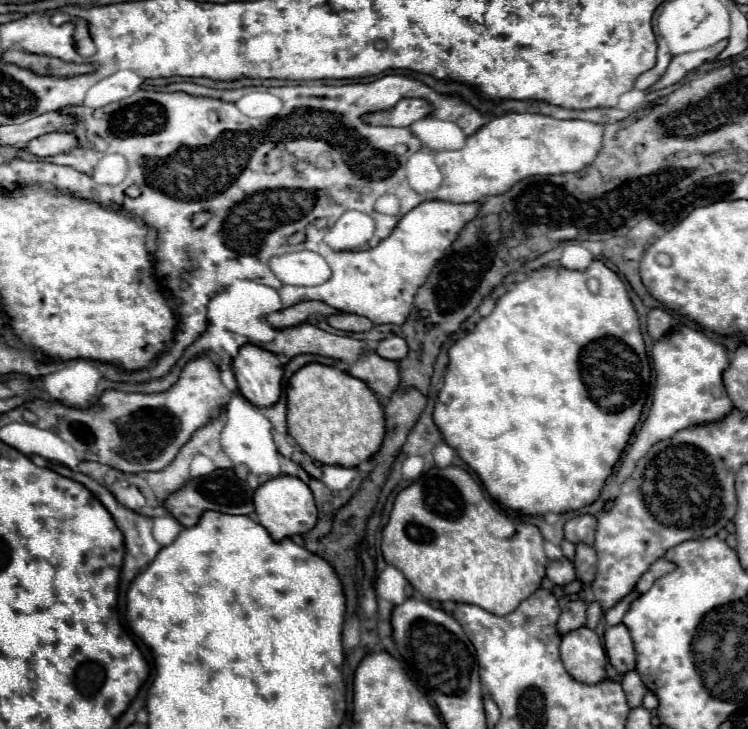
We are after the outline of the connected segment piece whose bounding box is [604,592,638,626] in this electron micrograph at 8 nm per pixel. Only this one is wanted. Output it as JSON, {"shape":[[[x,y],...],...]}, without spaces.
{"shape":[[[630,592],[630,594],[624,596],[624,598],[614,606],[614,608],[610,608],[610,610],[604,614],[606,624],[608,624],[608,626],[616,626],[616,624],[620,624],[622,618],[624,618],[624,614],[628,612],[630,604],[632,604],[636,598],[638,598],[638,594],[636,594],[636,592]]]}

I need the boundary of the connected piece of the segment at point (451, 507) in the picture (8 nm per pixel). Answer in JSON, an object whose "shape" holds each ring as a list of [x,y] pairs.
{"shape":[[[448,466],[444,470],[434,468],[396,496],[388,526],[382,532],[384,560],[402,570],[414,590],[426,600],[452,600],[456,604],[476,604],[496,616],[510,614],[522,600],[542,586],[548,564],[544,538],[532,524],[510,522],[500,514],[488,516],[488,508],[492,508],[492,504],[484,496],[482,486],[466,470],[458,466]]]}

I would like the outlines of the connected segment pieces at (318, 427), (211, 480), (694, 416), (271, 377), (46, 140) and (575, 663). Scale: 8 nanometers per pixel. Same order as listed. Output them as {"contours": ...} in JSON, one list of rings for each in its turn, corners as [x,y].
{"contours":[[[[308,364],[288,380],[286,396],[288,434],[318,464],[356,468],[378,452],[384,440],[384,412],[362,380],[332,366]]],[[[214,470],[206,478],[196,478],[190,480],[184,488],[180,488],[172,498],[168,498],[168,514],[174,516],[182,526],[196,526],[198,520],[202,518],[204,512],[216,510],[224,514],[252,514],[254,512],[254,502],[252,502],[254,490],[240,480],[232,470]]],[[[678,328],[676,332],[662,338],[652,348],[652,360],[656,370],[656,388],[654,388],[654,402],[650,408],[650,416],[642,424],[640,432],[634,436],[634,442],[628,446],[622,458],[622,466],[618,470],[618,482],[626,480],[636,462],[648,454],[648,450],[660,442],[672,438],[676,432],[686,430],[690,426],[704,426],[716,424],[724,420],[732,410],[732,402],[728,402],[728,394],[724,390],[722,374],[728,368],[728,354],[722,344],[694,328]]],[[[246,344],[232,360],[240,394],[258,408],[274,406],[282,394],[282,364],[276,354]]],[[[52,132],[52,134],[44,134],[40,138],[34,138],[32,142],[28,142],[28,150],[34,156],[56,156],[62,152],[70,152],[78,146],[78,138],[72,132]]],[[[578,628],[562,636],[560,656],[566,672],[584,684],[596,684],[606,678],[606,652],[594,630]]]]}

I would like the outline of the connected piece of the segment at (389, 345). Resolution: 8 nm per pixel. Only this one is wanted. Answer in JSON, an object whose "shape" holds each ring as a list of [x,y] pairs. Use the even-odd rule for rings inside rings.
{"shape":[[[388,336],[388,338],[384,338],[384,340],[378,342],[376,354],[380,354],[382,358],[398,362],[398,360],[402,360],[408,354],[408,344],[400,336]]]}

